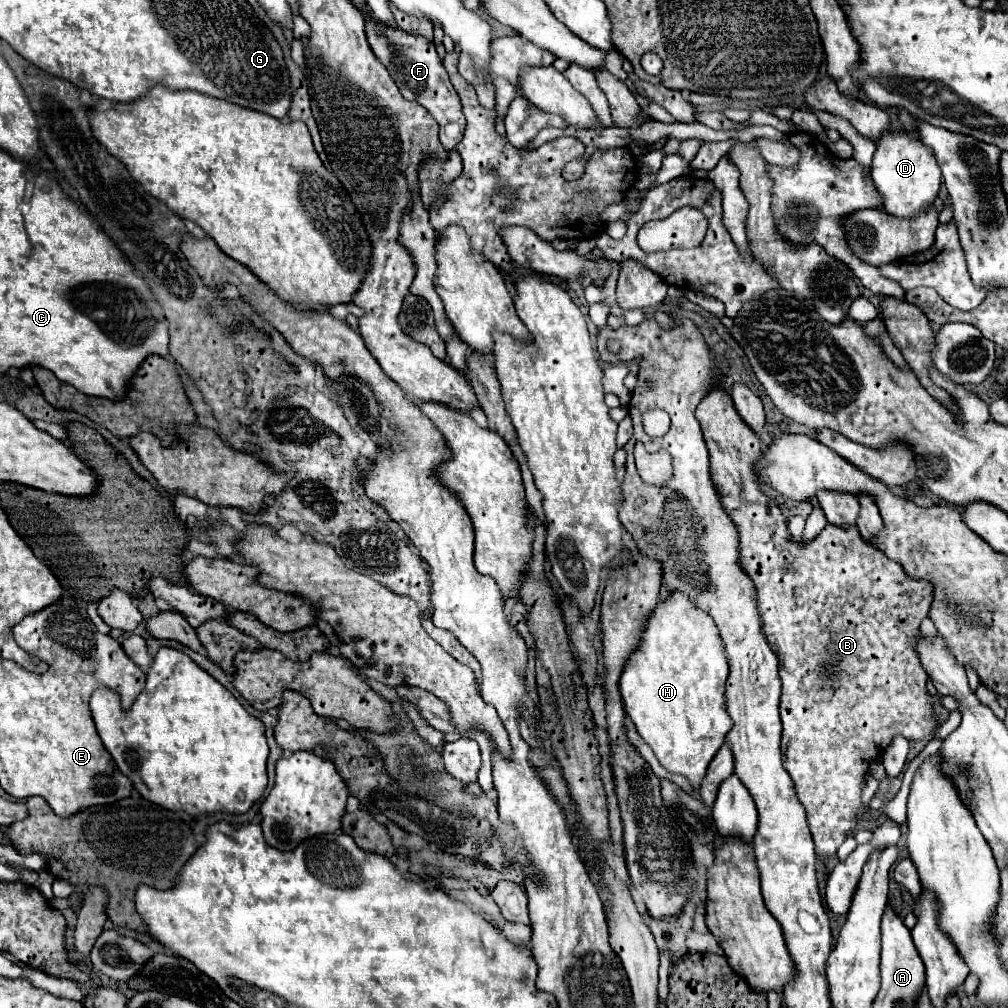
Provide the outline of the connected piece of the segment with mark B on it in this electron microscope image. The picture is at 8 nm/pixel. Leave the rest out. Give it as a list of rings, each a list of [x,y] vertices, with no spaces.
[[[716,387],[712,389],[712,393],[708,393],[704,397],[704,401],[700,401],[698,409],[696,409],[696,417],[702,425],[704,431],[704,439],[710,451],[710,471],[712,471],[712,481],[718,485],[718,491],[722,495],[722,503],[724,509],[730,513],[732,521],[736,521],[738,533],[740,533],[740,559],[746,569],[746,573],[754,579],[754,585],[758,589],[756,601],[758,601],[758,609],[760,609],[760,617],[762,617],[762,625],[764,625],[764,633],[766,639],[772,647],[772,651],[776,653],[778,661],[780,661],[780,679],[782,679],[782,697],[780,697],[780,717],[782,717],[782,725],[784,725],[784,733],[782,733],[782,741],[784,741],[784,767],[788,771],[788,775],[794,781],[794,789],[796,789],[796,797],[798,801],[804,805],[806,815],[808,815],[808,827],[816,845],[816,855],[822,861],[834,859],[838,847],[852,835],[852,831],[858,825],[858,817],[864,815],[864,811],[872,811],[870,805],[866,805],[862,801],[862,791],[864,791],[864,781],[868,775],[868,769],[872,763],[876,763],[878,757],[882,757],[882,753],[888,749],[888,745],[892,743],[894,737],[902,735],[908,741],[920,741],[924,737],[928,737],[936,727],[938,727],[938,717],[934,713],[934,697],[928,693],[926,683],[928,683],[928,675],[920,663],[920,655],[916,651],[918,645],[918,635],[920,635],[920,623],[928,617],[928,609],[930,609],[930,601],[932,601],[932,589],[930,583],[926,581],[918,581],[918,579],[910,579],[906,577],[904,569],[900,563],[888,559],[880,549],[872,547],[870,543],[862,541],[862,537],[858,537],[856,527],[854,529],[838,529],[836,525],[826,525],[822,529],[820,535],[816,535],[812,541],[794,541],[790,531],[788,531],[788,523],[780,511],[780,507],[774,503],[774,499],[770,499],[764,491],[762,491],[762,481],[758,477],[756,465],[762,459],[762,443],[758,439],[758,435],[738,417],[734,403],[730,399],[730,395],[724,391],[724,387]]]

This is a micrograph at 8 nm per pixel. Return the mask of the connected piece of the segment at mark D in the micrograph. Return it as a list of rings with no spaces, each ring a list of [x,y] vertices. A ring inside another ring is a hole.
[[[886,133],[882,141],[878,141],[874,161],[872,161],[872,181],[878,193],[884,197],[884,211],[900,217],[912,219],[932,207],[940,189],[940,169],[934,161],[930,149],[926,149],[918,137],[906,133]]]

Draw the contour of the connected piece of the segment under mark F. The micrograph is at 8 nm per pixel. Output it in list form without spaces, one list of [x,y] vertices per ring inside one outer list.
[[[382,25],[382,37],[386,35],[386,43],[380,41],[380,37],[376,37],[374,29],[366,29],[368,35],[368,43],[374,51],[374,55],[386,65],[386,69],[390,71],[390,75],[394,77],[396,85],[400,87],[400,93],[406,99],[416,99],[416,103],[420,103],[422,107],[426,107],[432,117],[438,121],[440,125],[440,141],[444,145],[444,149],[450,153],[462,133],[464,133],[464,115],[462,115],[462,105],[460,105],[460,97],[454,91],[448,73],[436,53],[436,47],[430,41],[422,41],[422,37],[410,37],[408,33],[402,33],[402,29],[386,29],[386,25]]]

